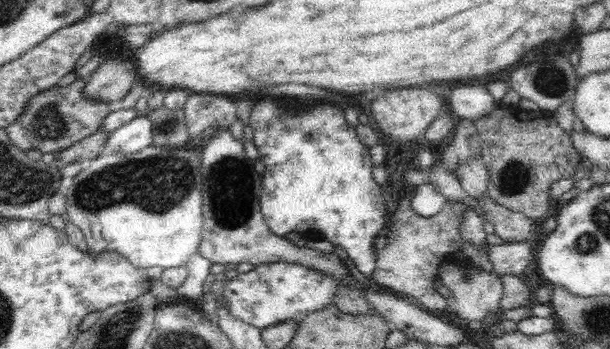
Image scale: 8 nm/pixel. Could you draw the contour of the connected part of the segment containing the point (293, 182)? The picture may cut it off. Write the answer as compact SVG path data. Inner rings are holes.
M264 99L260 103L254 105L252 109L252 115L250 115L250 127L253 131L253 143L259 151L262 163L265 165L265 170L261 176L262 180L262 193L260 195L260 205L262 213L264 214L264 219L270 231L275 236L284 236L287 233L301 233L307 240L311 239L327 239L334 244L340 246L352 259L352 263L356 266L356 269L370 279L375 270L375 263L377 257L377 251L374 249L374 241L379 235L383 234L385 228L387 227L389 221L390 210L388 205L385 203L384 197L382 197L382 187L379 185L372 177L373 165L370 160L369 147L366 147L360 142L360 138L356 134L354 126L348 126L346 120L344 120L344 111L336 105L302 105L298 109L290 109L286 107L284 103L276 101L276 99Z

